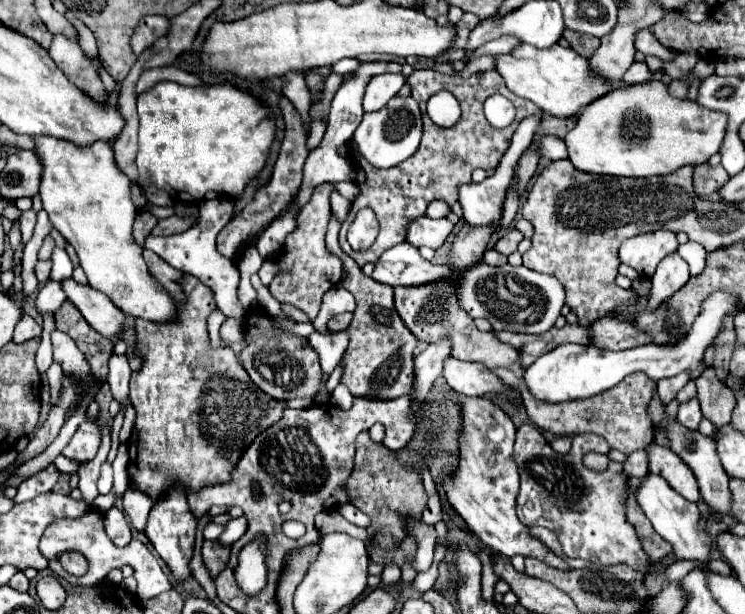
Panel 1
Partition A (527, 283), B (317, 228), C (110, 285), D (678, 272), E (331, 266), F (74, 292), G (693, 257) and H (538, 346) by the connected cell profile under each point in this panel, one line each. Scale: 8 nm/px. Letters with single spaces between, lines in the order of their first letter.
A
B E
C
D
F
G
H

